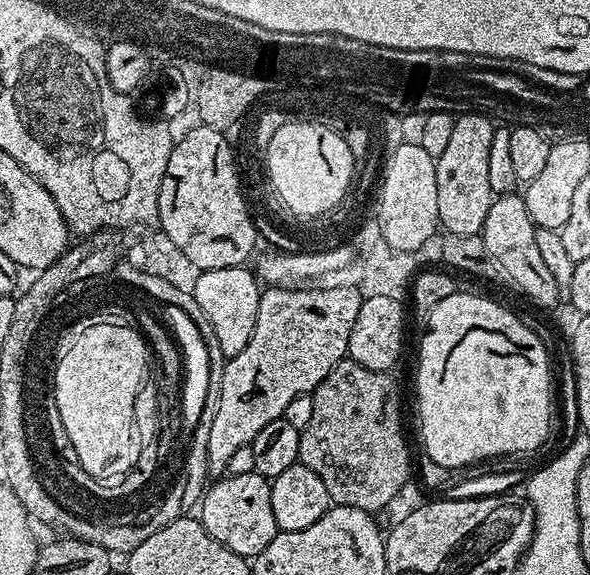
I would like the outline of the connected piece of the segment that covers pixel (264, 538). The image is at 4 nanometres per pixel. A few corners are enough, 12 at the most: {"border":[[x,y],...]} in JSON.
{"border":[[257,472],[208,486],[201,525],[235,555],[278,535],[271,484]]}

